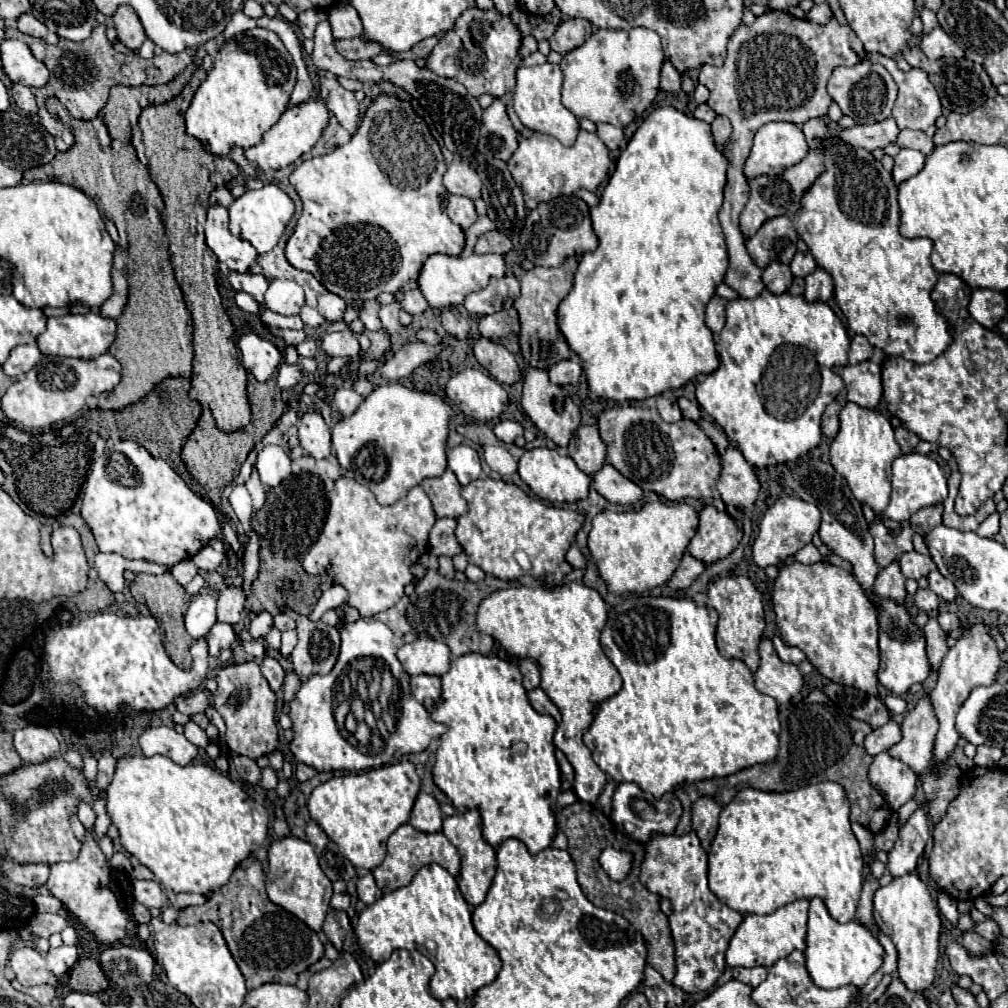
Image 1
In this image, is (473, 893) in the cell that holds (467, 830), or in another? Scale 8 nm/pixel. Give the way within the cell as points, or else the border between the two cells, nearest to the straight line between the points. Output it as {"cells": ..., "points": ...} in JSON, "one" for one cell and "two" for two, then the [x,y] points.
{"cells":"one","points":[[471,880]]}

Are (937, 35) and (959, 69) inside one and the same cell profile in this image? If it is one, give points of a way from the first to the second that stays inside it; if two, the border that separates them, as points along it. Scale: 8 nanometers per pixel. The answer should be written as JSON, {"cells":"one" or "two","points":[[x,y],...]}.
{"cells":"two","points":[[919,47],[925,53],[925,56],[929,58],[929,60],[940,60],[941,58],[963,59],[965,57]]}

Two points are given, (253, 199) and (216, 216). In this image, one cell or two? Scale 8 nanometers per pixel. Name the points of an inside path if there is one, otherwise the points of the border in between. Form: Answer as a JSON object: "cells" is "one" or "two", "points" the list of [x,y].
{"cells":"two","points":[[228,209],[230,218],[229,228],[231,234],[233,234],[235,238],[239,237],[240,239],[250,242],[257,249],[259,256]]}

